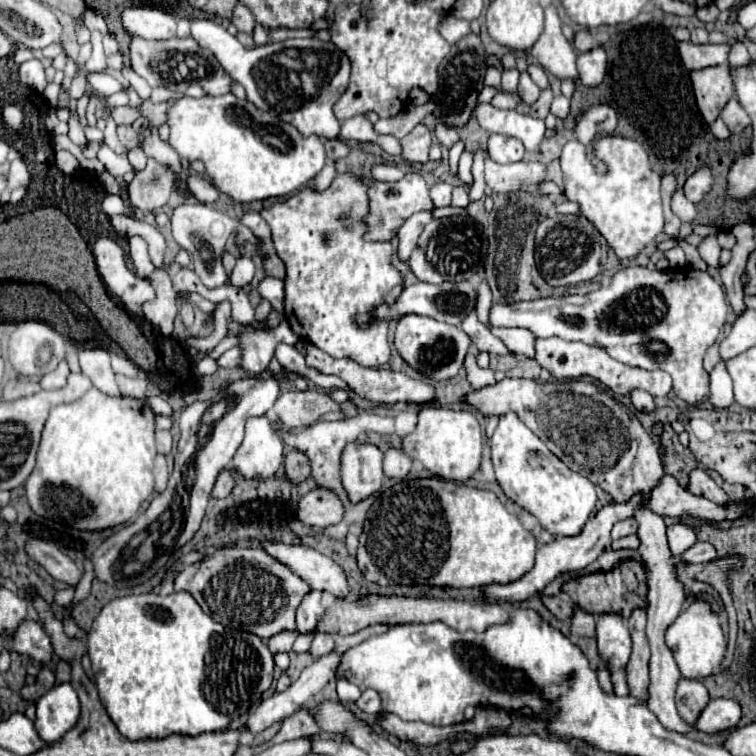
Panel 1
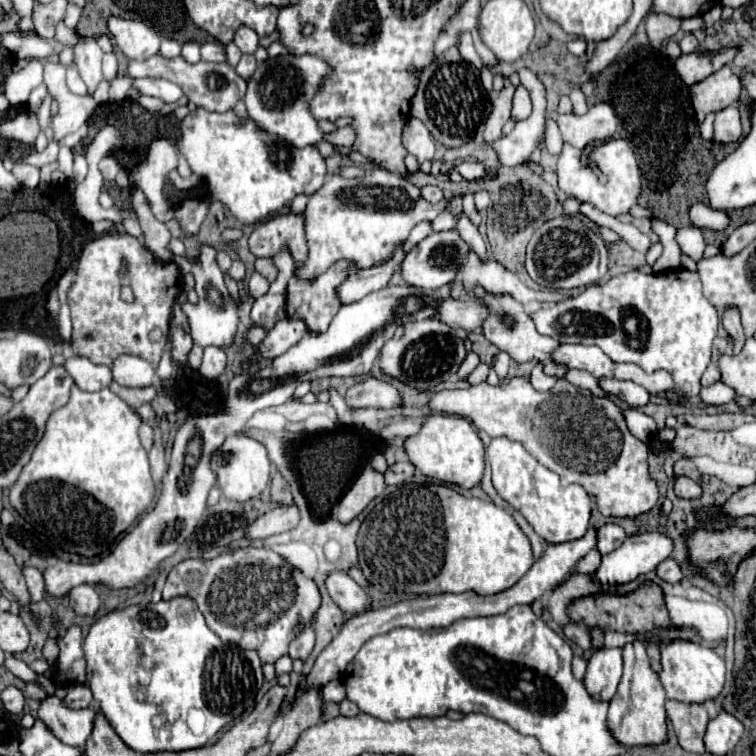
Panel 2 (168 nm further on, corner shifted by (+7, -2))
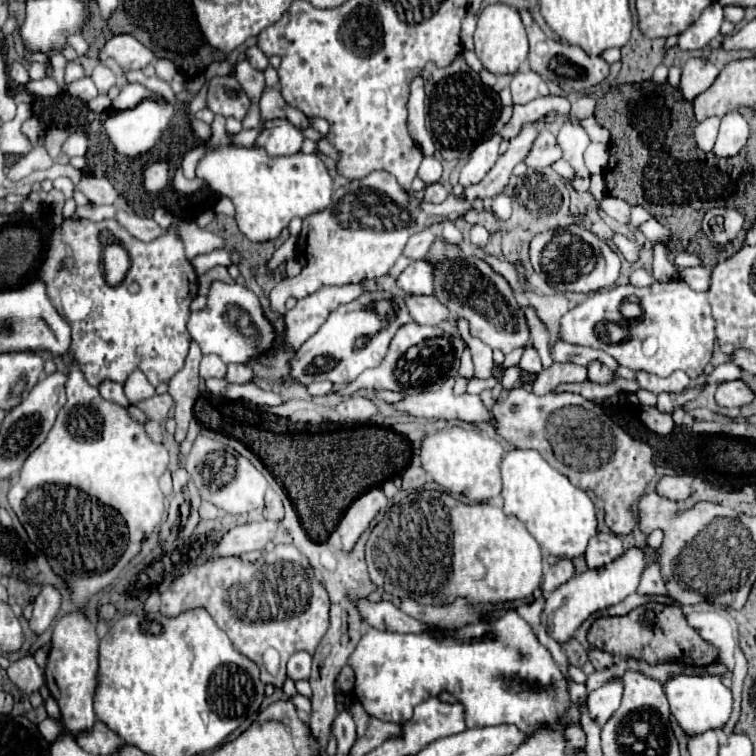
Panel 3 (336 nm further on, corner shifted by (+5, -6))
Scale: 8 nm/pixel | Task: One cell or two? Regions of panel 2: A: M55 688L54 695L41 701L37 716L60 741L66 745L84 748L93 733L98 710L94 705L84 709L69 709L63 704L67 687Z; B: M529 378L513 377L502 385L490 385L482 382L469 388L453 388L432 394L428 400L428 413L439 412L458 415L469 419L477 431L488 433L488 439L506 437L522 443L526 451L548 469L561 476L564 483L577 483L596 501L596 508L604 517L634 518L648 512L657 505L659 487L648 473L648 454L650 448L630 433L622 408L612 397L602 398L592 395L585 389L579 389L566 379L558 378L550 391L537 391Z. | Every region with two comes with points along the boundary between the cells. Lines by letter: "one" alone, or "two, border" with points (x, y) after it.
A: one
B: one

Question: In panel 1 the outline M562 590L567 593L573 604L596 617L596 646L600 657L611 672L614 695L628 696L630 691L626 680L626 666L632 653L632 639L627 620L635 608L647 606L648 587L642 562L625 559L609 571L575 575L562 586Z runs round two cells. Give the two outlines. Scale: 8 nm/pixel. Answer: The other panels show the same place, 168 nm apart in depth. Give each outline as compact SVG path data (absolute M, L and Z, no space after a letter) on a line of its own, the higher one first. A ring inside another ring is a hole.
M625 559L609 571L575 575L562 586L562 590L567 593L573 604L595 617L603 613L617 613L628 620L635 608L647 606L646 572L642 562L635 559Z
M603 613L596 617L596 646L611 672L614 695L630 694L626 680L626 666L632 653L632 639L627 620L617 613Z

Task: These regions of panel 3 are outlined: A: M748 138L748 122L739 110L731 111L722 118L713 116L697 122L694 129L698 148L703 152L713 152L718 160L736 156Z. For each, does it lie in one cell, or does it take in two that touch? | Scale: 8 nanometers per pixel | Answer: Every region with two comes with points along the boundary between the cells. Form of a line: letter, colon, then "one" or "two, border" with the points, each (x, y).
A: two, border (721, 118), (712, 148), (713, 151)

